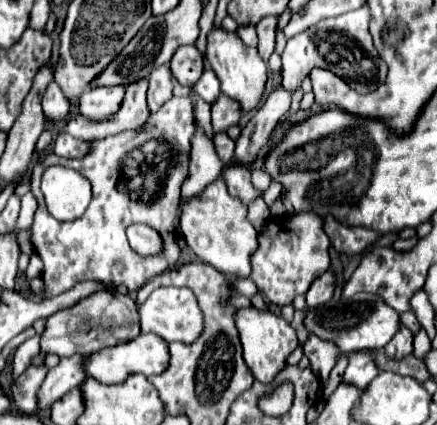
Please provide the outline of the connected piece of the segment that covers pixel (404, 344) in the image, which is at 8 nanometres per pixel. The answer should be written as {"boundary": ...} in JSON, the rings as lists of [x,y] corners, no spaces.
{"boundary":[[[400,324],[396,336],[384,346],[384,352],[390,358],[402,358],[404,354],[412,352],[412,340],[414,340],[414,334],[404,324]]]}

